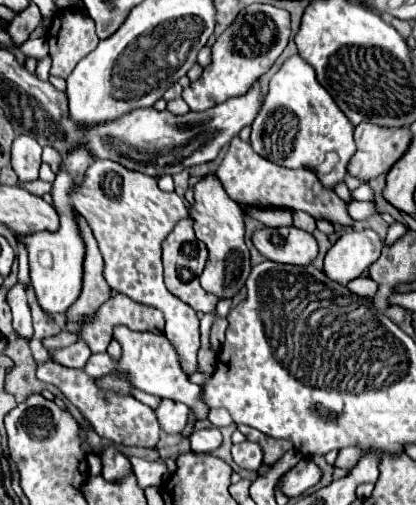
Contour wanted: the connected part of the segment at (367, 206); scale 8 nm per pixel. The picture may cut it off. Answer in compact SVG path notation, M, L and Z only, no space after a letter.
M352 202L352 204L348 204L348 212L354 220L366 220L366 218L378 214L374 202Z

